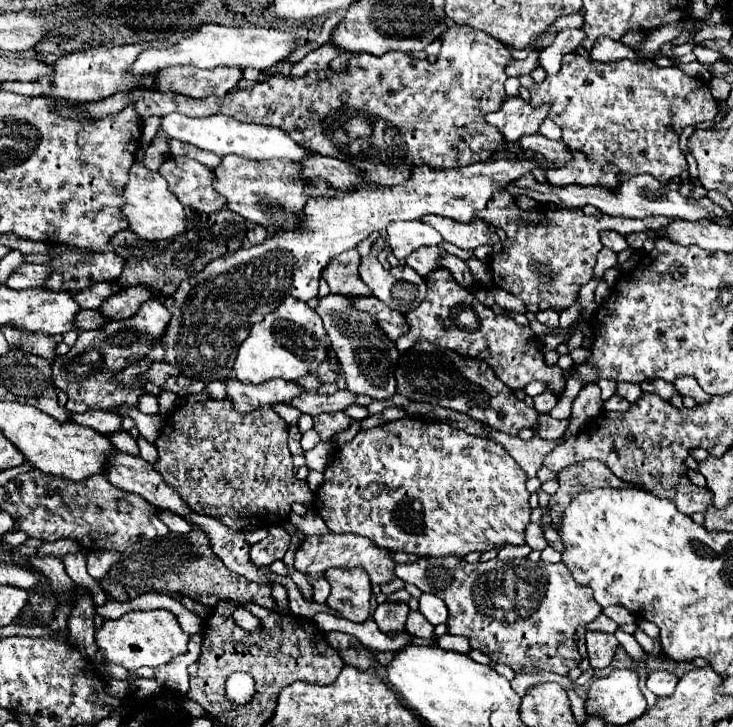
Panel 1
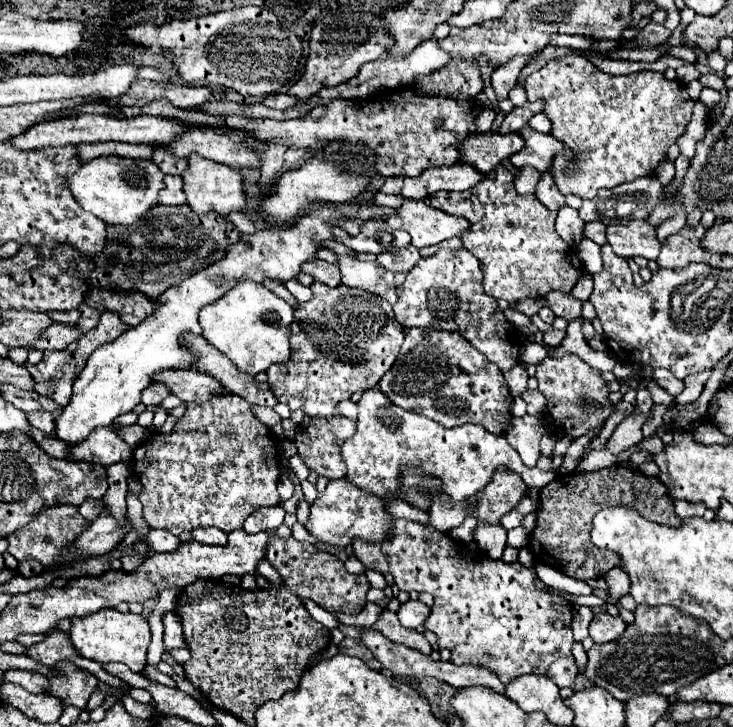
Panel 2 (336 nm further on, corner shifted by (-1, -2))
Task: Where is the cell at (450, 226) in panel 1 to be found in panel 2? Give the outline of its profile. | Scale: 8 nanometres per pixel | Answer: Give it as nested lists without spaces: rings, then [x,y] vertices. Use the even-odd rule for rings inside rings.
[[[376,192],[374,196],[374,202],[372,204],[380,204],[380,206],[392,206],[396,208],[396,216],[390,216],[386,218],[386,222],[392,226],[392,228],[402,228],[406,230],[410,236],[412,236],[412,244],[416,248],[424,248],[424,246],[434,246],[442,240],[448,240],[452,236],[460,236],[462,232],[466,232],[470,228],[470,222],[464,220],[464,218],[458,218],[458,216],[450,216],[446,212],[440,212],[432,206],[428,206],[426,202],[422,200],[406,200],[402,196],[390,196],[390,194],[384,194],[384,192]]]

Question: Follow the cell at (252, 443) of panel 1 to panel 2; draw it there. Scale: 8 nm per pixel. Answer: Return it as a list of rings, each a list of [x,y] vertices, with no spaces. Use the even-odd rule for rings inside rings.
[[[224,394],[220,400],[208,400],[208,404],[188,404],[186,414],[170,434],[152,434],[132,452],[132,458],[134,476],[142,484],[140,502],[144,504],[144,520],[152,528],[164,528],[174,536],[206,526],[216,526],[230,534],[242,528],[244,520],[256,508],[280,504],[276,492],[280,480],[280,450],[268,428],[252,414],[250,404],[236,394]]]

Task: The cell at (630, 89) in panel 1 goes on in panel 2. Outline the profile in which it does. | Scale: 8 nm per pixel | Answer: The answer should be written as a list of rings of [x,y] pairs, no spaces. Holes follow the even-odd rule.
[[[570,54],[550,60],[544,68],[526,78],[526,96],[544,100],[544,114],[552,122],[550,134],[564,144],[564,150],[574,158],[554,158],[550,174],[556,188],[562,194],[574,194],[584,200],[592,200],[596,190],[614,188],[624,182],[632,182],[642,176],[652,176],[656,166],[666,158],[668,146],[684,134],[694,100],[688,96],[684,84],[666,80],[662,72],[636,72],[628,76],[612,76],[598,70],[588,58]]]

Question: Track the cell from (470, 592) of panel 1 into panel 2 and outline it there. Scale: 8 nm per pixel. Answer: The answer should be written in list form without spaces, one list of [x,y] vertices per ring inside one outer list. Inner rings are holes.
[[[394,518],[392,524],[392,540],[384,540],[384,544],[364,544],[364,540],[356,540],[356,544],[352,544],[354,556],[360,558],[366,568],[392,574],[400,590],[430,592],[434,596],[434,606],[424,626],[438,636],[440,648],[452,652],[454,664],[492,668],[502,684],[522,674],[544,674],[554,680],[558,688],[574,684],[578,668],[572,656],[572,604],[566,598],[538,590],[534,586],[534,568],[524,568],[518,562],[504,564],[502,560],[490,560],[484,552],[474,552],[456,542],[450,534],[436,532],[418,522]]]

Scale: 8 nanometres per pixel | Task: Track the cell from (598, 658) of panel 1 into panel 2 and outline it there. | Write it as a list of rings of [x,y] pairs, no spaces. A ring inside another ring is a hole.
[[[606,612],[596,614],[590,624],[590,636],[596,644],[612,642],[612,640],[620,638],[624,634],[624,630],[626,630],[626,622],[620,616],[610,616]]]

